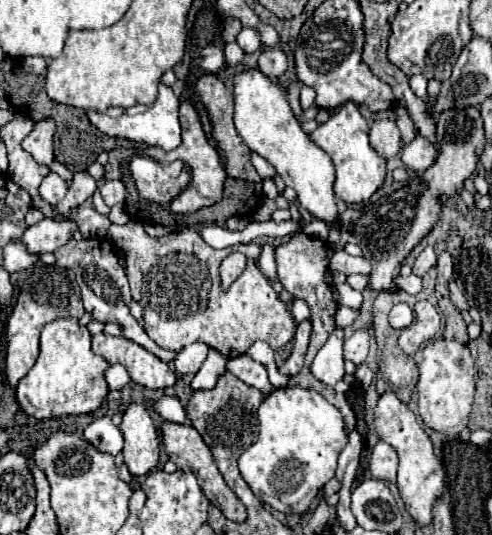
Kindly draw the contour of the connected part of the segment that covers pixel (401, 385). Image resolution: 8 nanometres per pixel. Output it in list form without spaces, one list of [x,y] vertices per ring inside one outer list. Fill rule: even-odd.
[[[402,289],[396,291],[396,293],[388,293],[388,291],[382,291],[376,301],[374,301],[374,337],[376,337],[376,343],[378,343],[378,381],[376,381],[376,389],[378,393],[396,393],[398,398],[404,402],[408,403],[410,401],[412,394],[416,391],[416,383],[418,383],[418,365],[414,365],[414,359],[406,353],[400,351],[398,347],[398,337],[400,337],[400,331],[392,329],[388,321],[388,311],[400,303],[400,301],[414,301],[412,295],[404,293]]]

